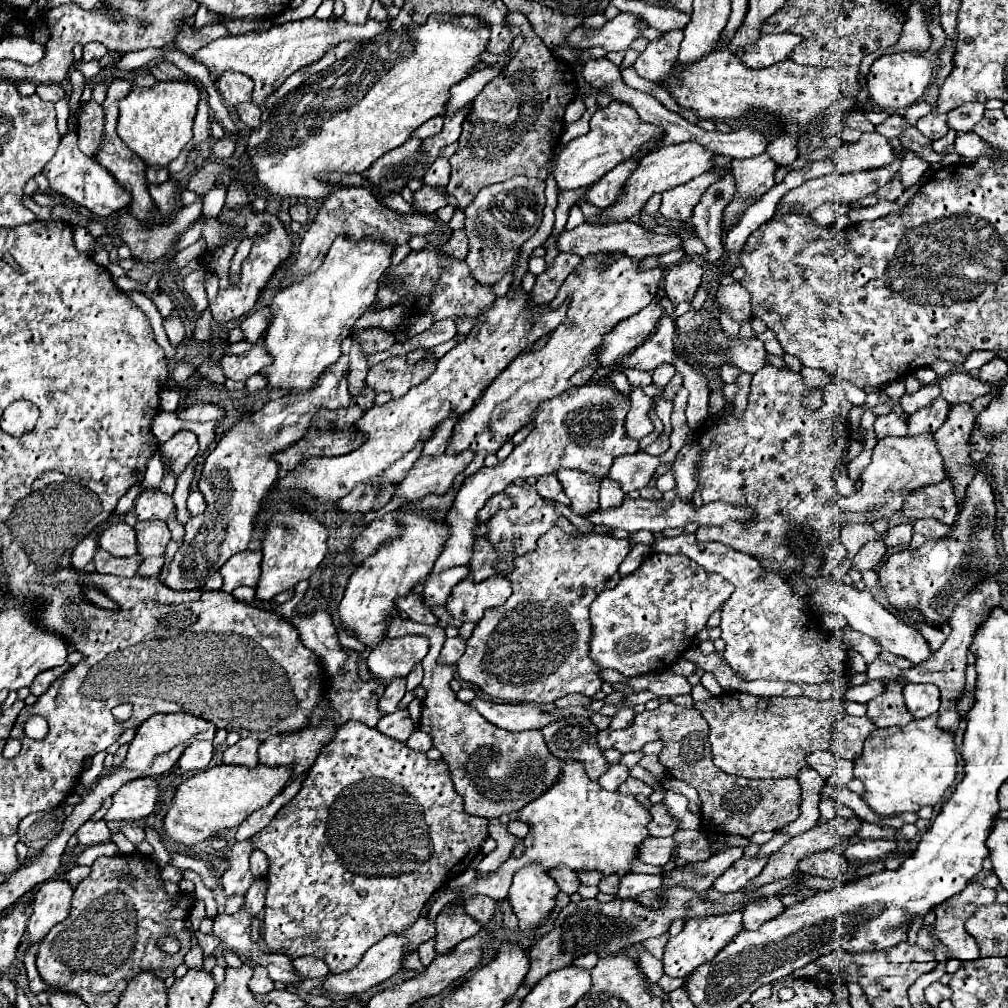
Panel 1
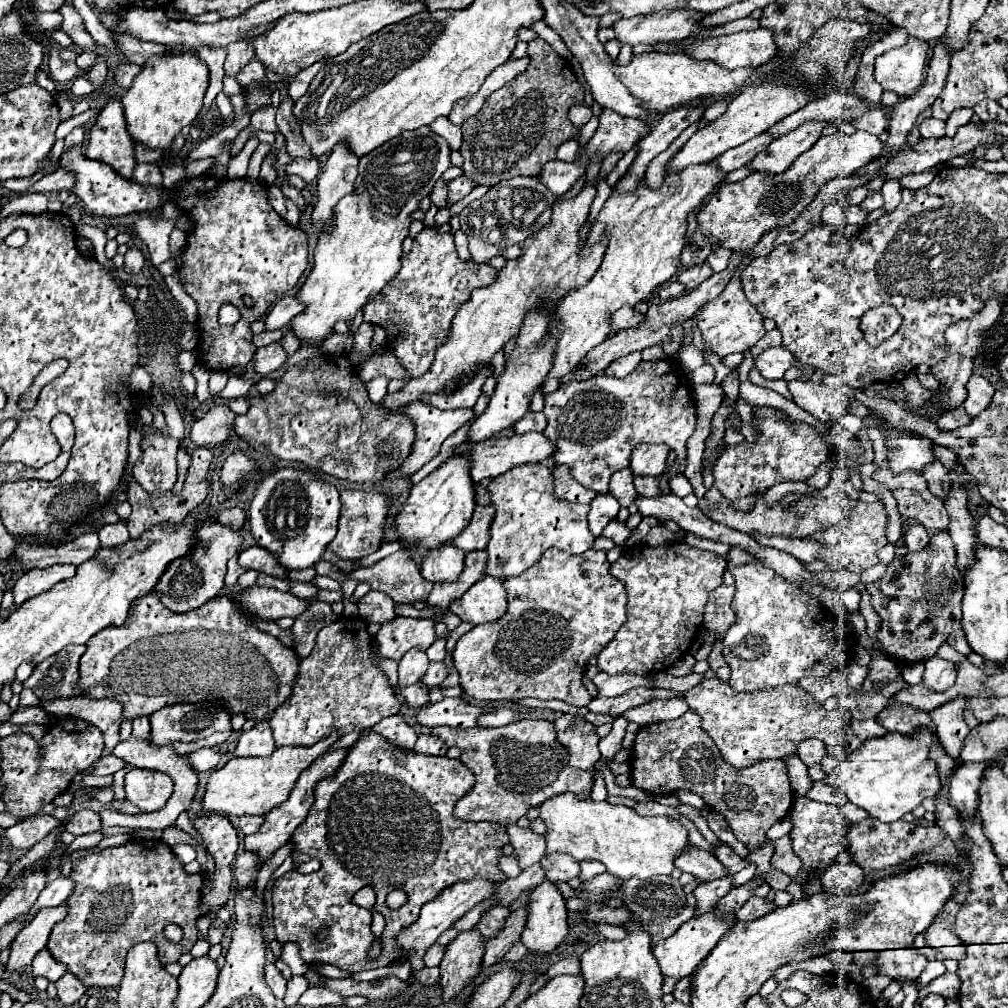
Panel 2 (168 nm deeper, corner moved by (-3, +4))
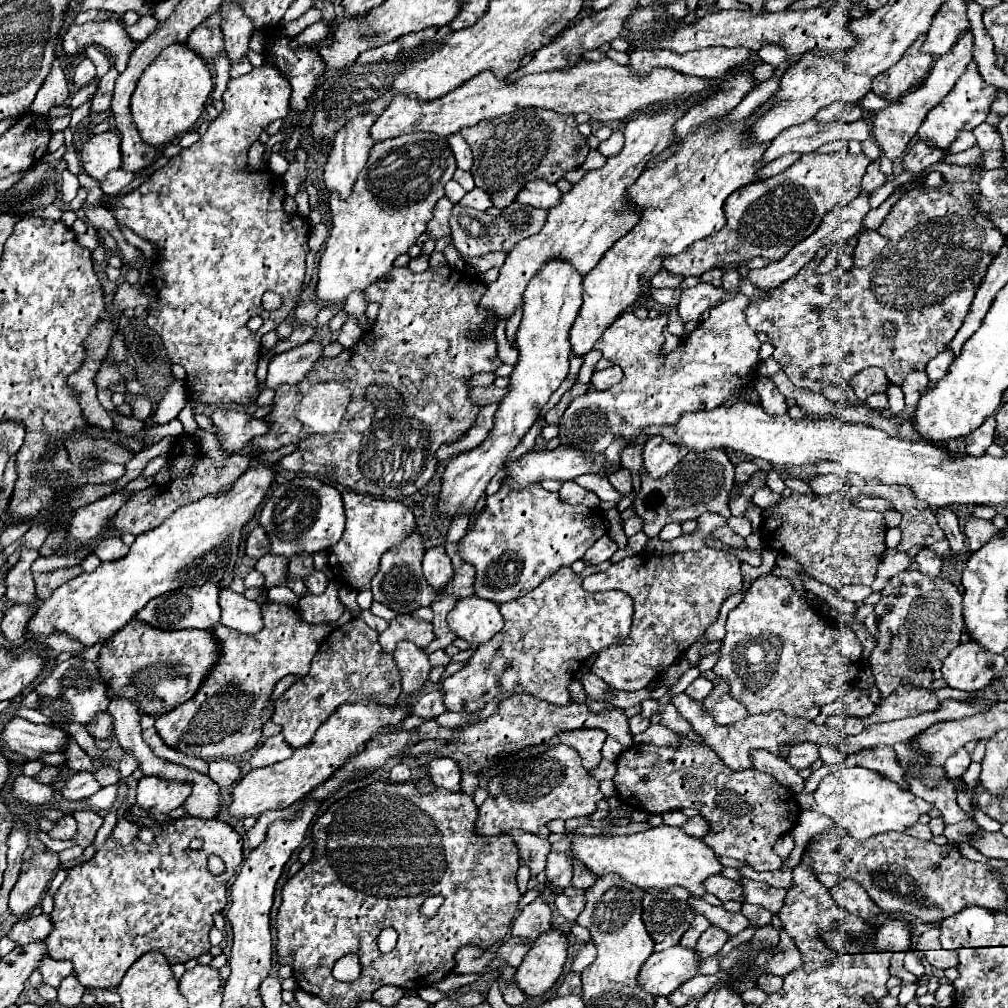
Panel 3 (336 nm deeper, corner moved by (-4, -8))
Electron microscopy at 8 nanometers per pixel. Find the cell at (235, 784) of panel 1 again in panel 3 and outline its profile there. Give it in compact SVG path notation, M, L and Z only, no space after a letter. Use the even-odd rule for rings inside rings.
M357 702L357 704L343 704L339 706L317 730L313 742L305 748L299 748L293 752L291 758L273 764L269 768L255 768L249 774L245 774L231 792L231 804L229 804L229 816L233 818L259 818L265 810L279 810L287 808L293 802L307 796L313 788L323 784L339 766L345 764L345 760L361 752L365 742L375 738L381 732L393 732L395 726L407 716L407 708L401 708L399 704L395 708L377 706L375 702Z

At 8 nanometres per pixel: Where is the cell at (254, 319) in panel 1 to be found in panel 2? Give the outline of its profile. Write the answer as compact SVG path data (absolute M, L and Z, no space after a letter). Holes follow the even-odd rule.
M284 296L268 312L264 320L266 330L284 328L292 318L296 318L296 314L302 314L302 312L304 312L304 302L300 302L296 296Z

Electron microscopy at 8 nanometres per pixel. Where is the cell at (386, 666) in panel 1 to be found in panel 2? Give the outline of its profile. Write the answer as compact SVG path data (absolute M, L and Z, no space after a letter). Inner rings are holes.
M392 618L390 622L384 622L376 634L380 656L400 660L402 654L406 654L410 648L420 646L422 650L428 650L430 644L436 640L434 636L434 622L430 618Z

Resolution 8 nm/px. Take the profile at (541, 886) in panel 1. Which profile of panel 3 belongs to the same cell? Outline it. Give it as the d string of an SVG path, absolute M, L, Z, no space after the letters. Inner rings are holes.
M559 928L543 932L525 954L521 966L517 968L515 980L527 996L545 994L561 976L567 958L569 940Z

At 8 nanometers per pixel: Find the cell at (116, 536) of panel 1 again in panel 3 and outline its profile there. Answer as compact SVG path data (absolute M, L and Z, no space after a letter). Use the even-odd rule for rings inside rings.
M107 536L99 542L95 548L95 554L105 562L105 560L119 560L129 552L129 546L121 542L119 536Z

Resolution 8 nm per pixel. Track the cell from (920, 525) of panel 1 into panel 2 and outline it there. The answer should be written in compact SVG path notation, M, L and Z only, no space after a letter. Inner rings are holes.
M948 532L932 536L930 544L920 552L908 552L888 564L886 576L866 584L872 596L872 608L880 616L878 644L898 666L926 662L932 658L946 638L962 628L962 574L956 570L956 550Z

